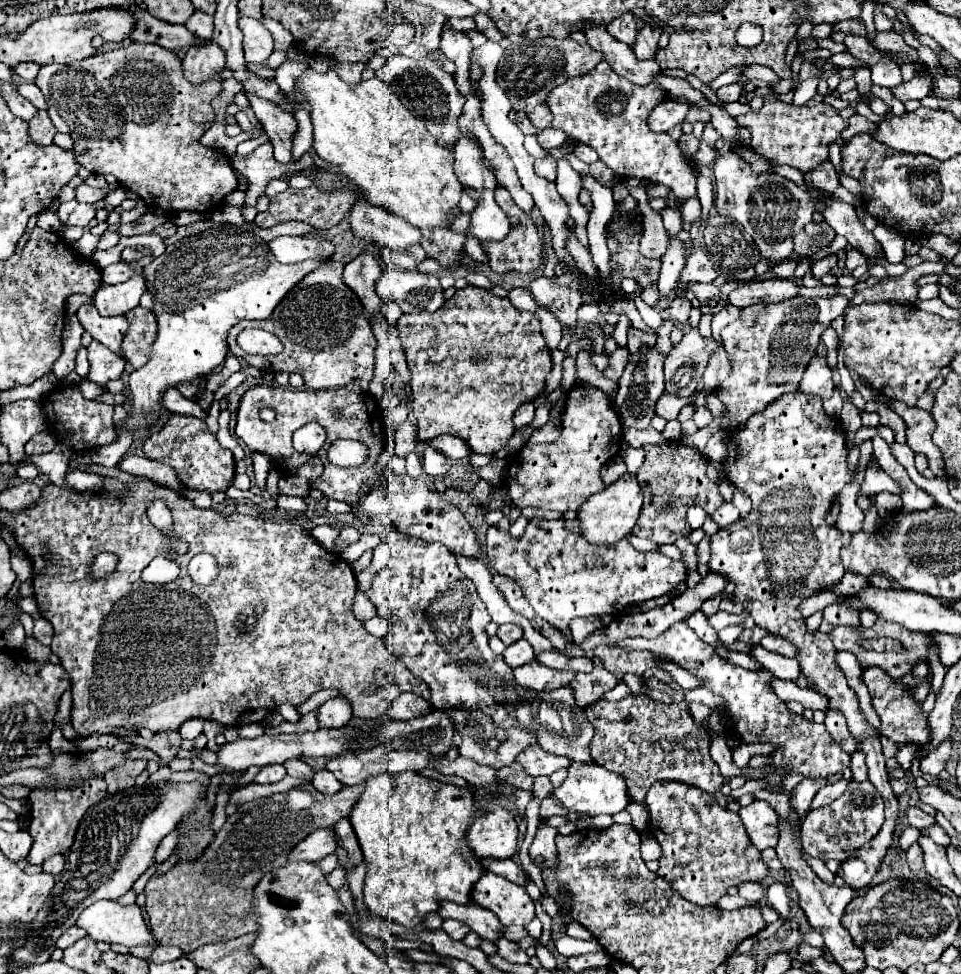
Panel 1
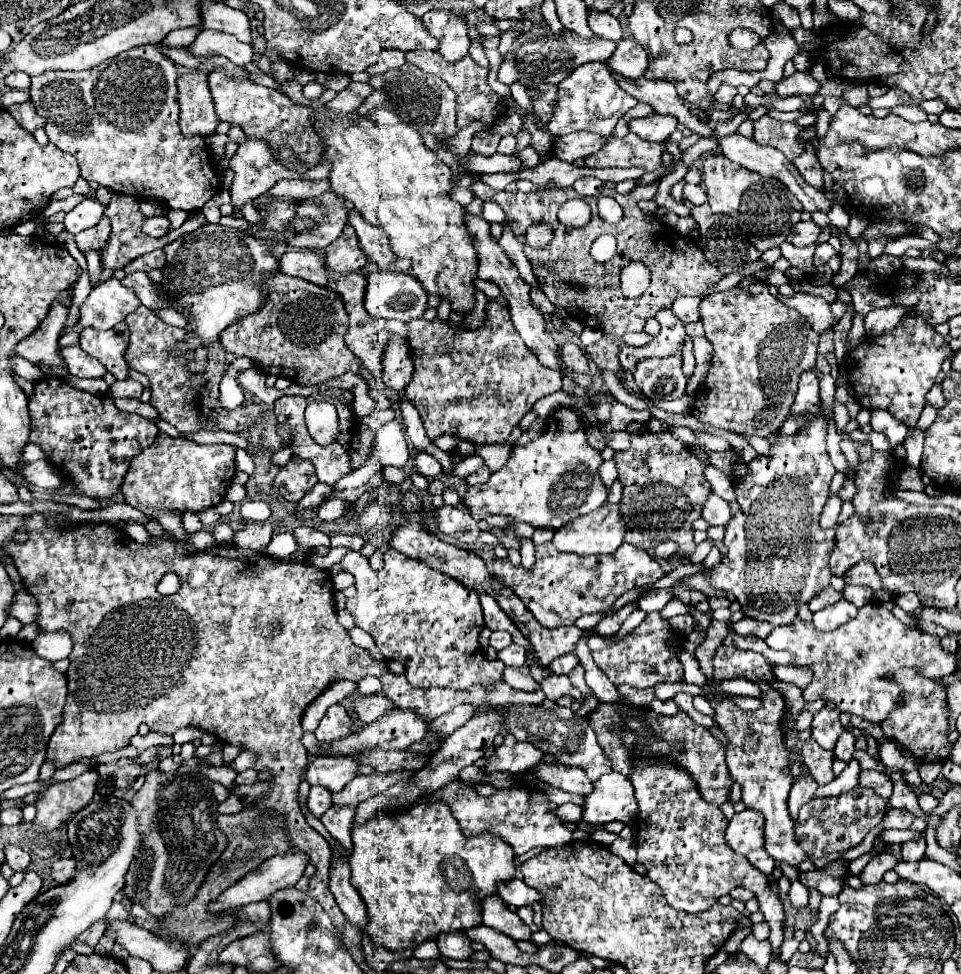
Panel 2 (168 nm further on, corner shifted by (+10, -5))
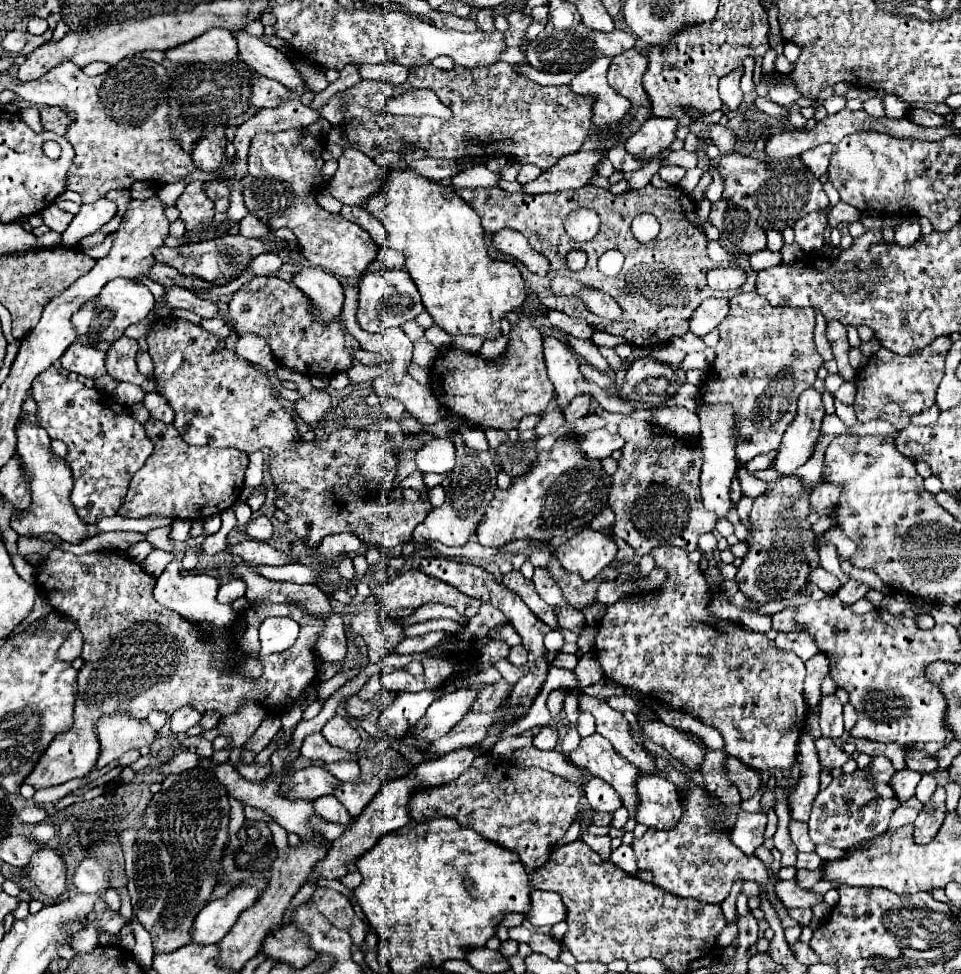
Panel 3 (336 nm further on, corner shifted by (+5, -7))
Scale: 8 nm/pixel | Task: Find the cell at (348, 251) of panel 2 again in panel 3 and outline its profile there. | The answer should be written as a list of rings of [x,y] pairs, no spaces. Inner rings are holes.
[[[305,127],[281,133],[257,133],[249,147],[249,173],[241,181],[245,205],[269,225],[271,231],[289,227],[297,235],[303,257],[309,259],[309,265],[319,265],[335,277],[361,277],[369,263],[379,255],[379,249],[369,233],[357,223],[345,221],[317,205],[315,195],[323,189],[319,177],[323,167],[321,153],[323,141],[311,135]]]

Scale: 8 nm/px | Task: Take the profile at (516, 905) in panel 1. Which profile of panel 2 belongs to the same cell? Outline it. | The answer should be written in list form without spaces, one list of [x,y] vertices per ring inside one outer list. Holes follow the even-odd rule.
[[[486,897],[482,903],[482,923],[512,937],[514,941],[532,941],[530,927],[510,909],[500,897]]]

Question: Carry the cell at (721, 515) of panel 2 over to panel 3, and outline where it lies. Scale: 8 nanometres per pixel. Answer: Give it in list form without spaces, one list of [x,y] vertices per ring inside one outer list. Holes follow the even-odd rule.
[[[701,403],[701,445],[705,455],[705,463],[701,467],[701,497],[703,505],[709,507],[709,511],[713,511],[719,519],[731,509],[729,485],[737,471],[733,439],[737,439],[737,435],[733,435],[733,415],[729,415],[729,407],[705,407]]]

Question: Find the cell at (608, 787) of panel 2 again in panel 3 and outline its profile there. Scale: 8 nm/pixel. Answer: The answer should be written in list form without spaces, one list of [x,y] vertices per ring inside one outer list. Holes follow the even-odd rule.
[[[639,775],[635,779],[635,789],[637,823],[657,829],[669,829],[683,815],[681,803],[677,803],[675,785],[671,781],[655,775]]]

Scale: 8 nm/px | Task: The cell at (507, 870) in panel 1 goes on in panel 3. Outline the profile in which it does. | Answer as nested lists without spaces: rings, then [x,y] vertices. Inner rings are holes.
[[[533,891],[531,893],[531,909],[525,913],[525,917],[541,927],[541,925],[555,925],[559,921],[565,921],[567,907],[561,901],[561,895],[553,891]]]

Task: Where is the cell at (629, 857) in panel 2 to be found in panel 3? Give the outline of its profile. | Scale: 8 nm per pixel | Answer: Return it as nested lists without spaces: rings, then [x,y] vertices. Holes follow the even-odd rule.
[[[619,845],[613,853],[611,853],[611,861],[619,867],[619,869],[623,869],[623,871],[627,871],[629,875],[635,875],[637,873],[637,861],[635,861],[635,855],[633,855],[633,849],[631,849],[631,845]]]

